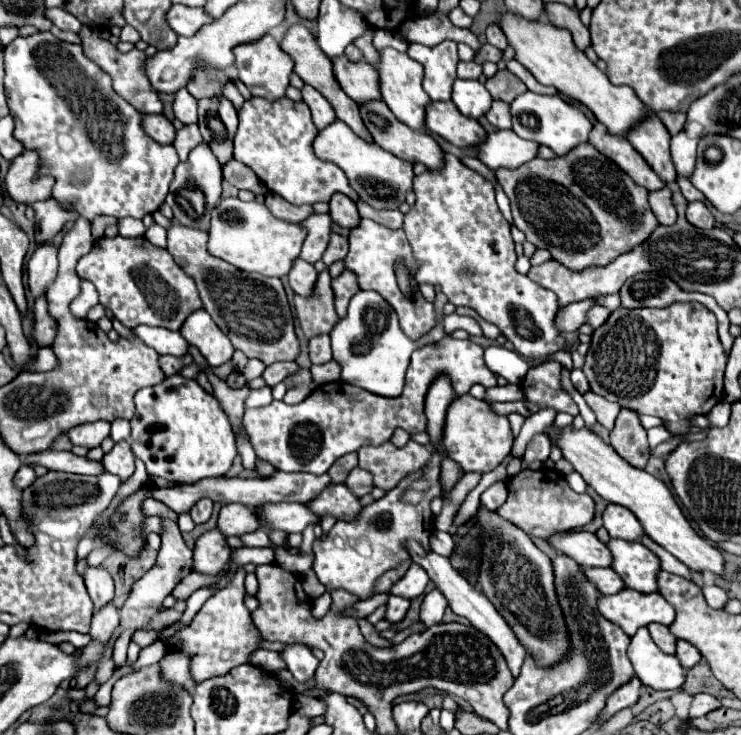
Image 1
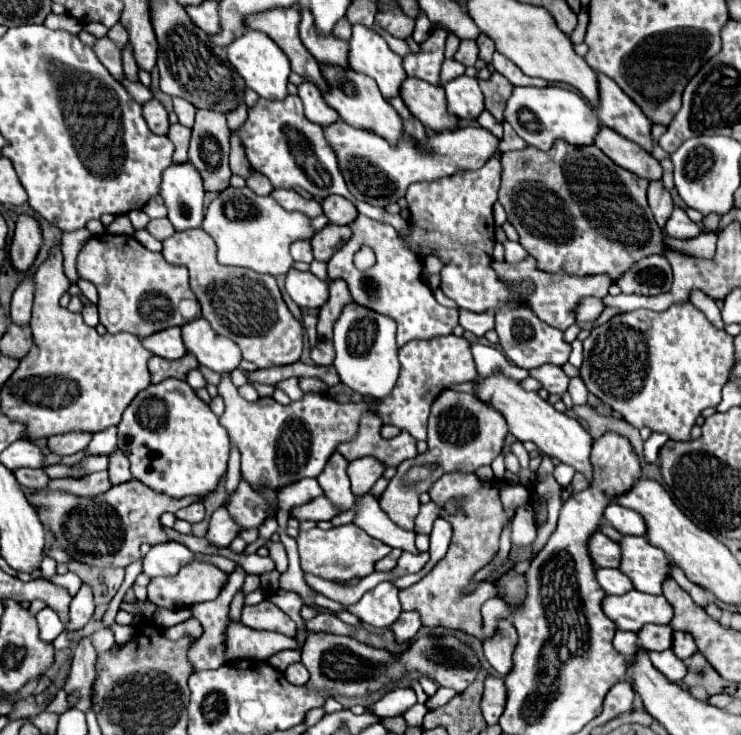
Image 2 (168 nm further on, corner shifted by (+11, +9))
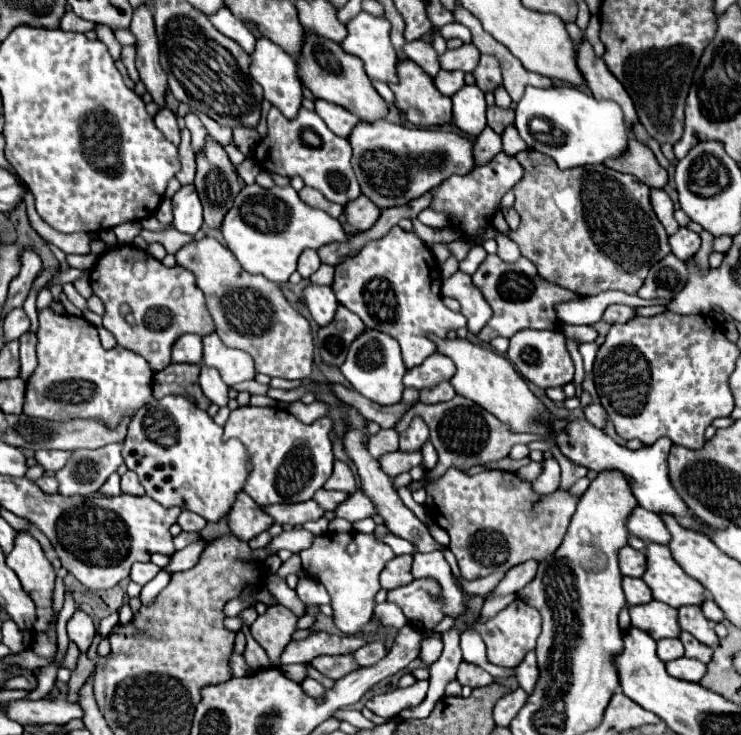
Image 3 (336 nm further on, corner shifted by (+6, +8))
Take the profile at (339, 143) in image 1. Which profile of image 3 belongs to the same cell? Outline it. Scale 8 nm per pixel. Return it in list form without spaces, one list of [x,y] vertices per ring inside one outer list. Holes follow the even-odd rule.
[[[377,120],[373,124],[357,124],[357,128],[349,136],[349,142],[353,146],[353,168],[357,172],[361,192],[379,208],[407,204],[417,196],[423,196],[431,188],[439,186],[449,176],[465,174],[473,168],[471,142],[453,132],[405,128],[401,124]],[[437,154],[441,160],[439,168]]]

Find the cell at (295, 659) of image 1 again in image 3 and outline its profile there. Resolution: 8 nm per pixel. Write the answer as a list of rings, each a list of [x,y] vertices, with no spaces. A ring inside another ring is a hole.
[[[307,678],[307,680],[305,680],[301,686],[303,686],[303,690],[305,690],[305,692],[307,692],[311,698],[315,698],[317,702],[321,702],[321,700],[325,698],[325,688],[323,688],[323,686],[321,686],[317,680]]]

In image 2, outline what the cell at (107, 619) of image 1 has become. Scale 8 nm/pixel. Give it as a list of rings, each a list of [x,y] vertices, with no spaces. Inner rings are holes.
[[[84,637],[74,651],[72,669],[64,683],[66,693],[74,693],[74,691],[80,693],[80,701],[76,705],[80,711],[86,711],[90,707],[90,687],[96,679],[94,665],[96,665],[96,651],[92,647],[90,637]]]

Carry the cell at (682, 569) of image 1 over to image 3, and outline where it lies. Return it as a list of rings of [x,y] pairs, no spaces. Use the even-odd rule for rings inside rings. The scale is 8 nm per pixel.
[[[707,600],[707,602],[705,602],[705,608],[701,608],[701,610],[703,610],[705,618],[711,620],[711,622],[723,622],[723,620],[725,620],[721,608],[717,608],[717,604],[715,604],[713,600]]]

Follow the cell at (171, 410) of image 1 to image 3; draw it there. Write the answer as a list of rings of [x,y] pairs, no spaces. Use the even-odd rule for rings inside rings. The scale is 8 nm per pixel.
[[[177,396],[151,400],[137,410],[123,444],[123,462],[139,476],[147,496],[165,508],[179,506],[181,510],[195,512],[207,522],[219,522],[231,512],[235,498],[243,490],[249,476],[249,452],[245,446],[237,438],[223,438],[223,428],[217,426],[207,412],[197,410],[195,404]]]

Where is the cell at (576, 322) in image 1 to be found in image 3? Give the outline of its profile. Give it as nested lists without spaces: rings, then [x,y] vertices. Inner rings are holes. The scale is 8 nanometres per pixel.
[[[611,304],[605,314],[603,314],[603,320],[609,322],[609,324],[615,324],[615,322],[629,322],[637,316],[637,310],[631,308],[631,306],[625,306],[625,304]]]

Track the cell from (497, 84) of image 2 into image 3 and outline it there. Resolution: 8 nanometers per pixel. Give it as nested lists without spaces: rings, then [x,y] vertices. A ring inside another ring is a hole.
[[[497,106],[487,108],[487,126],[493,128],[499,136],[503,134],[505,126],[513,124],[513,120],[515,120],[515,112],[513,110],[501,110]]]

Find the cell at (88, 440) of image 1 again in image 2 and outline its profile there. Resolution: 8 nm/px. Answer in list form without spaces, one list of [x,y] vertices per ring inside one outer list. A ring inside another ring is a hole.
[[[70,431],[70,433],[48,437],[48,447],[60,455],[72,455],[80,449],[86,449],[90,439],[92,439],[92,433],[88,431]]]

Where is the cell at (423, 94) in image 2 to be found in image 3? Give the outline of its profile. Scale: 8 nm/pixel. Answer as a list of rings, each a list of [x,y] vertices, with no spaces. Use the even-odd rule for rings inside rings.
[[[401,60],[397,64],[397,76],[399,76],[399,82],[397,84],[391,84],[389,88],[393,90],[395,94],[395,106],[401,114],[405,114],[405,120],[411,122],[413,126],[419,126],[419,128],[429,128],[429,126],[443,126],[443,124],[449,124],[451,118],[453,118],[453,112],[451,112],[451,98],[443,96],[433,80],[429,78],[429,74],[423,72],[421,66],[417,66],[413,60]]]

